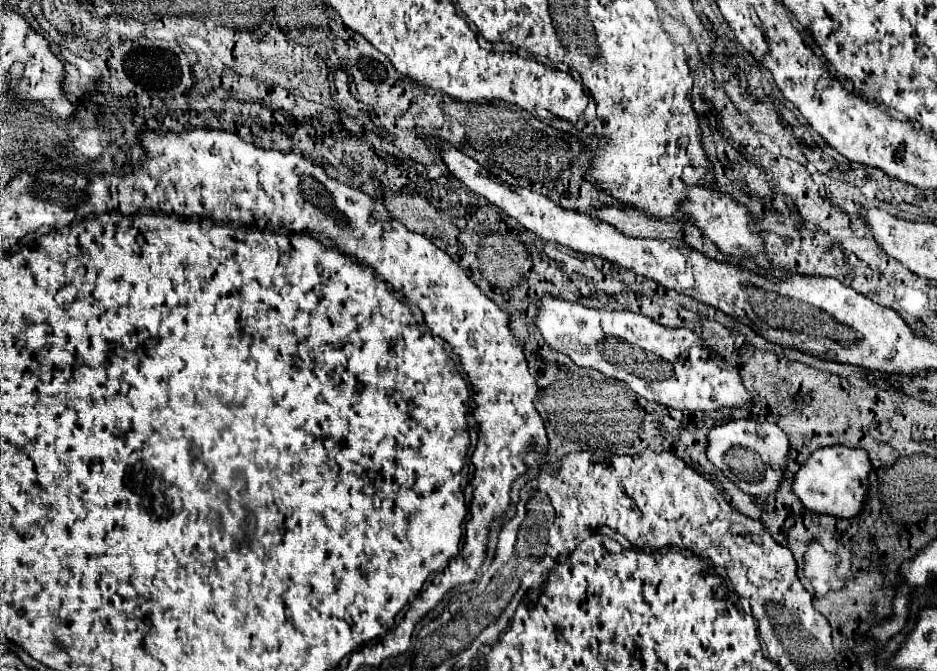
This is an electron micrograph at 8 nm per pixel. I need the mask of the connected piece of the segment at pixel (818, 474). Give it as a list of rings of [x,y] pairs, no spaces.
[[[825,446],[815,450],[807,462],[793,476],[793,494],[801,500],[807,510],[819,514],[831,514],[839,518],[853,518],[861,512],[867,494],[867,474],[869,458],[865,450],[855,450],[847,446]]]

